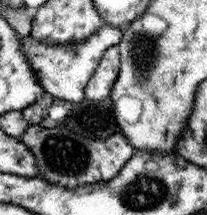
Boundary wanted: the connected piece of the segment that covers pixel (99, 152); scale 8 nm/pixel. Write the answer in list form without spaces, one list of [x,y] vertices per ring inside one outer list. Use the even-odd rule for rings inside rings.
[[[28,125],[19,140],[33,153],[37,161],[38,179],[68,189],[114,178],[134,152],[133,147],[120,131],[104,140],[90,140],[84,136],[76,136],[67,128]]]

